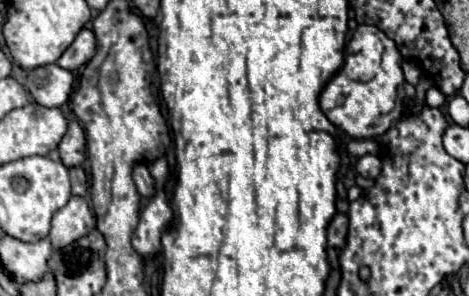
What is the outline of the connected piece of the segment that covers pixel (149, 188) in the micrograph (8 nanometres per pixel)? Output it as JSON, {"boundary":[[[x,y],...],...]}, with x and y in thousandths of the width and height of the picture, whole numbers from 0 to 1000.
{"boundary":[[[292,554],[292,561],[288,561],[288,574],[284,574],[284,608],[288,608],[292,642],[296,642],[301,662],[309,662],[309,669],[330,662],[330,608],[326,608],[326,595],[318,588],[318,574],[313,574],[309,554]]]}

